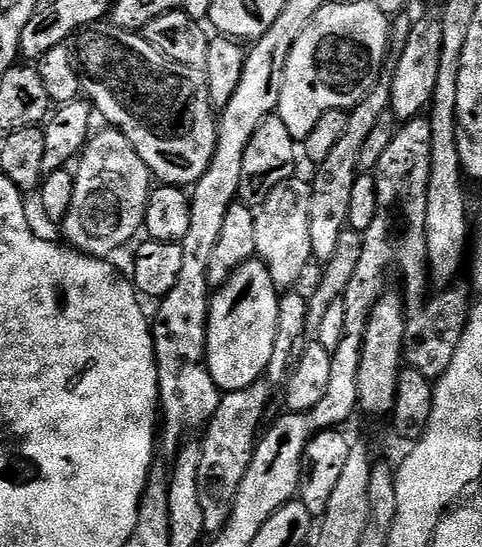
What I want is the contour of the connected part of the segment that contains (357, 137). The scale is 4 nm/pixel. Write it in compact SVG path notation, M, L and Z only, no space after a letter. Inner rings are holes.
M389 75L379 76L377 84L371 90L362 103L349 109L348 127L340 142L332 148L328 158L324 158L322 164L317 165L318 172L312 179L312 210L308 210L308 238L312 238L312 257L315 261L325 262L336 254L336 241L340 234L348 228L348 202L352 202L352 186L355 178L360 174L358 159L360 150L364 150L364 142L376 130L380 118L384 118L390 111L390 81Z

